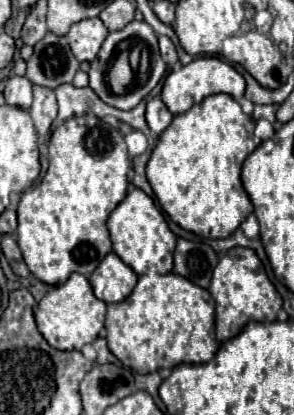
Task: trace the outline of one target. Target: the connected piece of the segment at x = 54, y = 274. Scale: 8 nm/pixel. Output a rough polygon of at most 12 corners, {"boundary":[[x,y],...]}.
{"boundary":[[85,114],[49,140],[21,194],[31,274],[63,284],[111,252],[127,194],[123,134]]}

